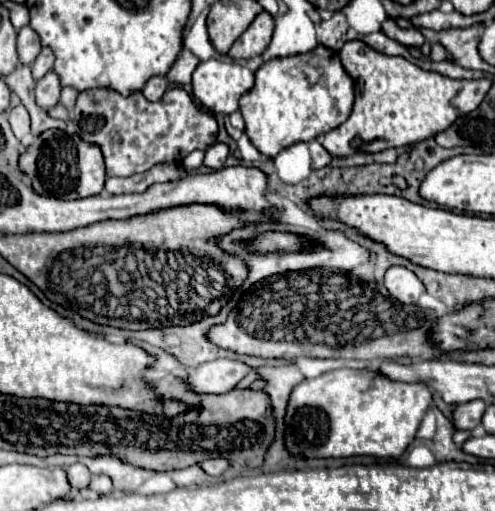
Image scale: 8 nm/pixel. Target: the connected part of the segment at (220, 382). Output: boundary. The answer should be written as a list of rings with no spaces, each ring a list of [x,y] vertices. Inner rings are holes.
[[[212,360],[194,368],[188,374],[188,384],[200,394],[226,394],[228,390],[234,390],[250,370],[252,368],[240,360]]]

